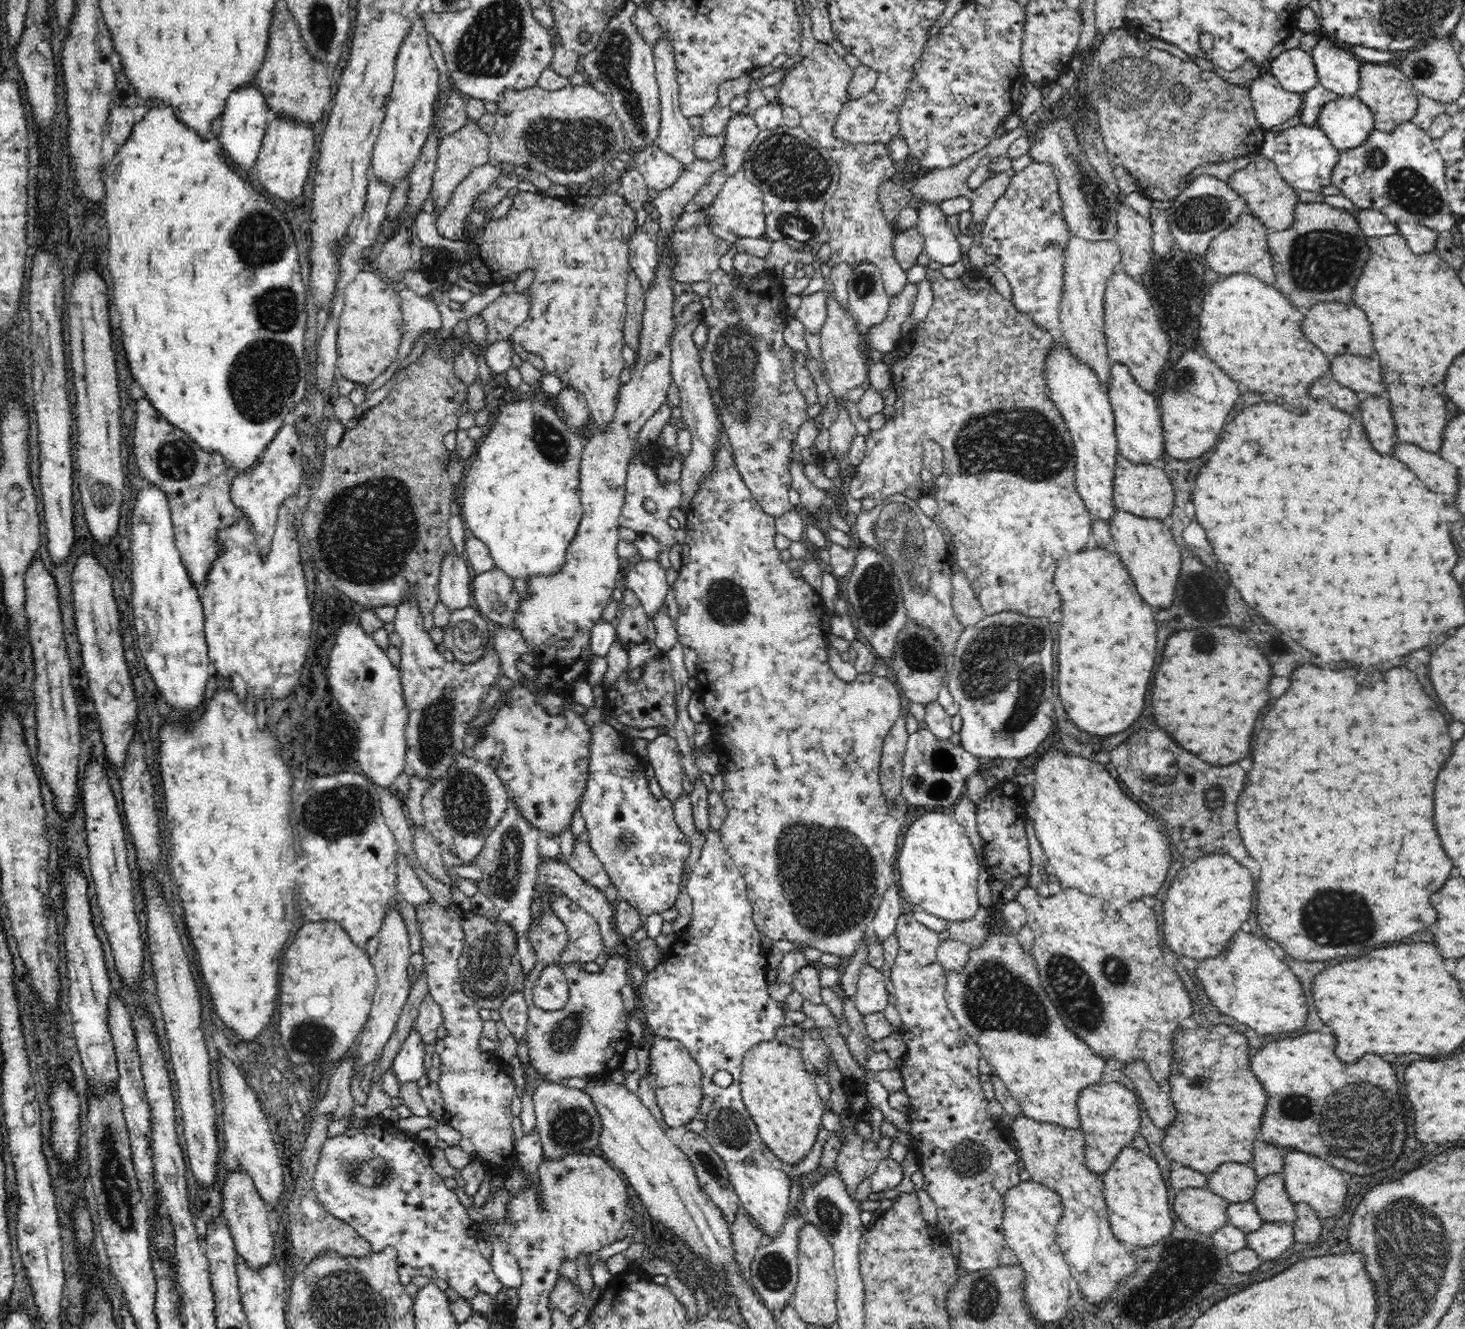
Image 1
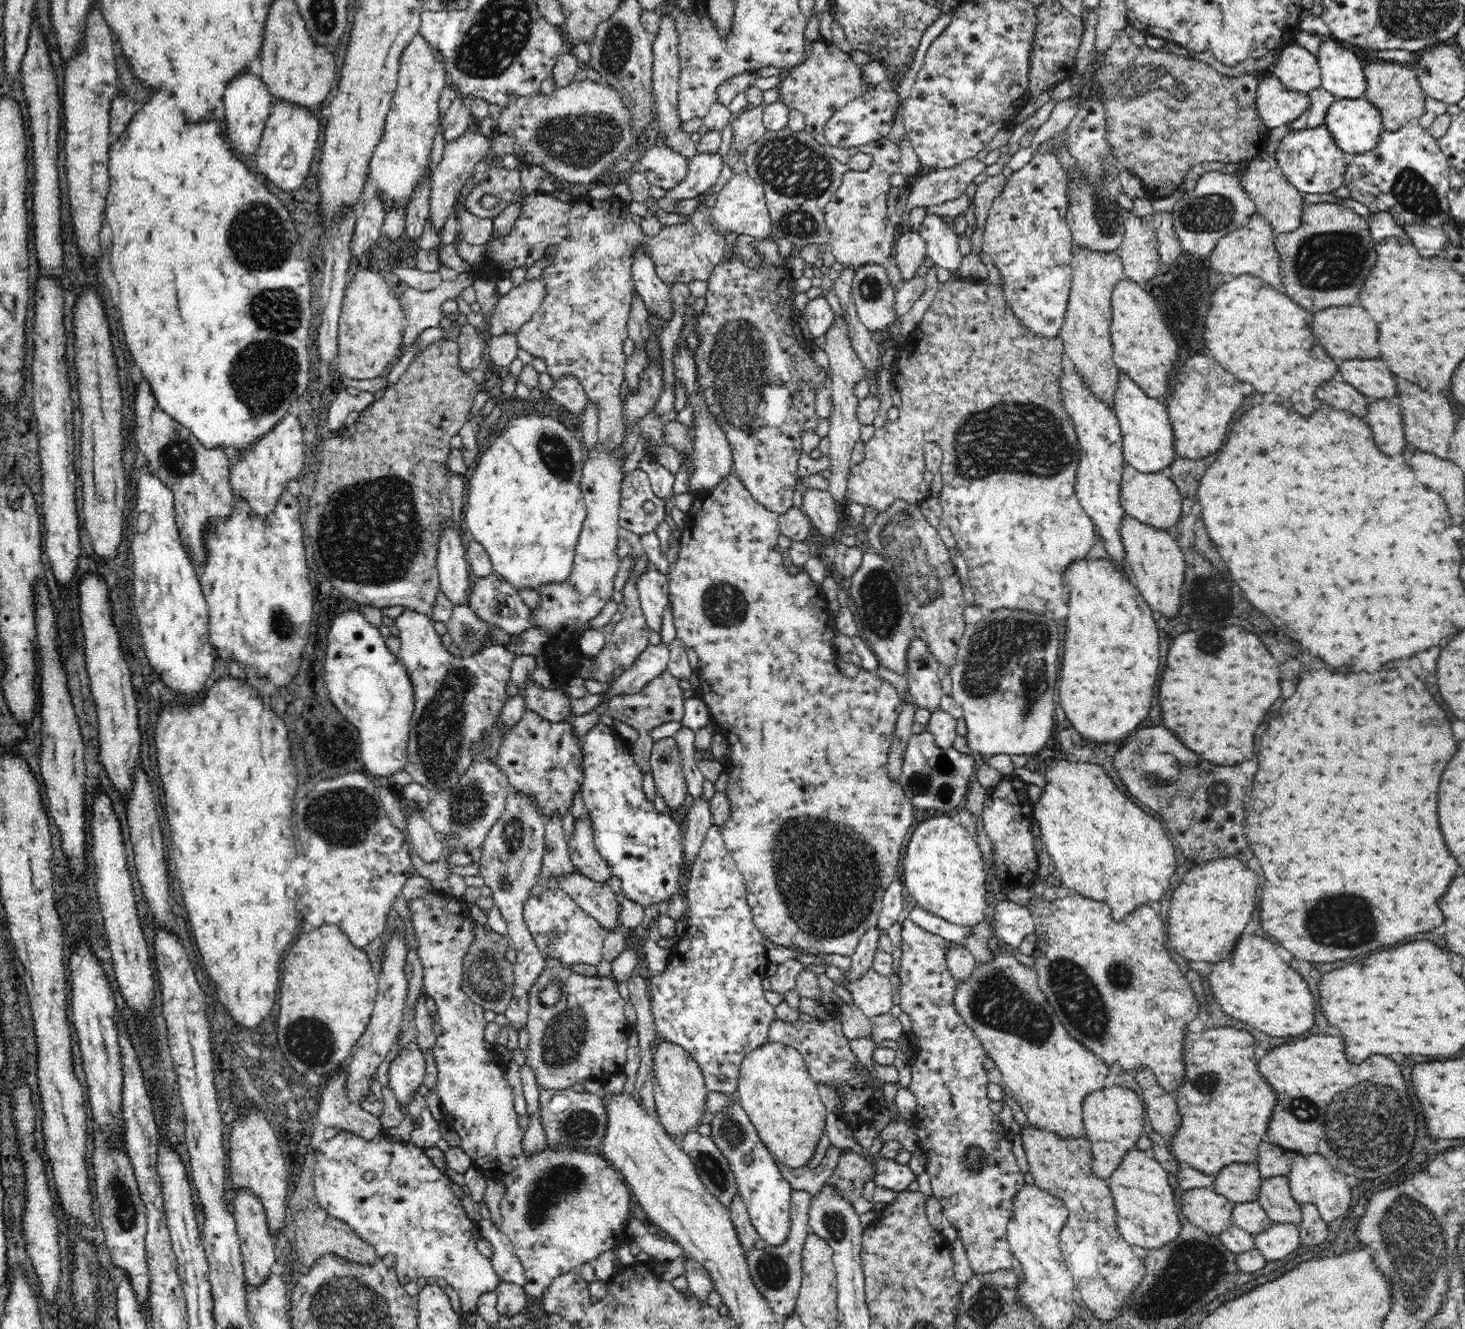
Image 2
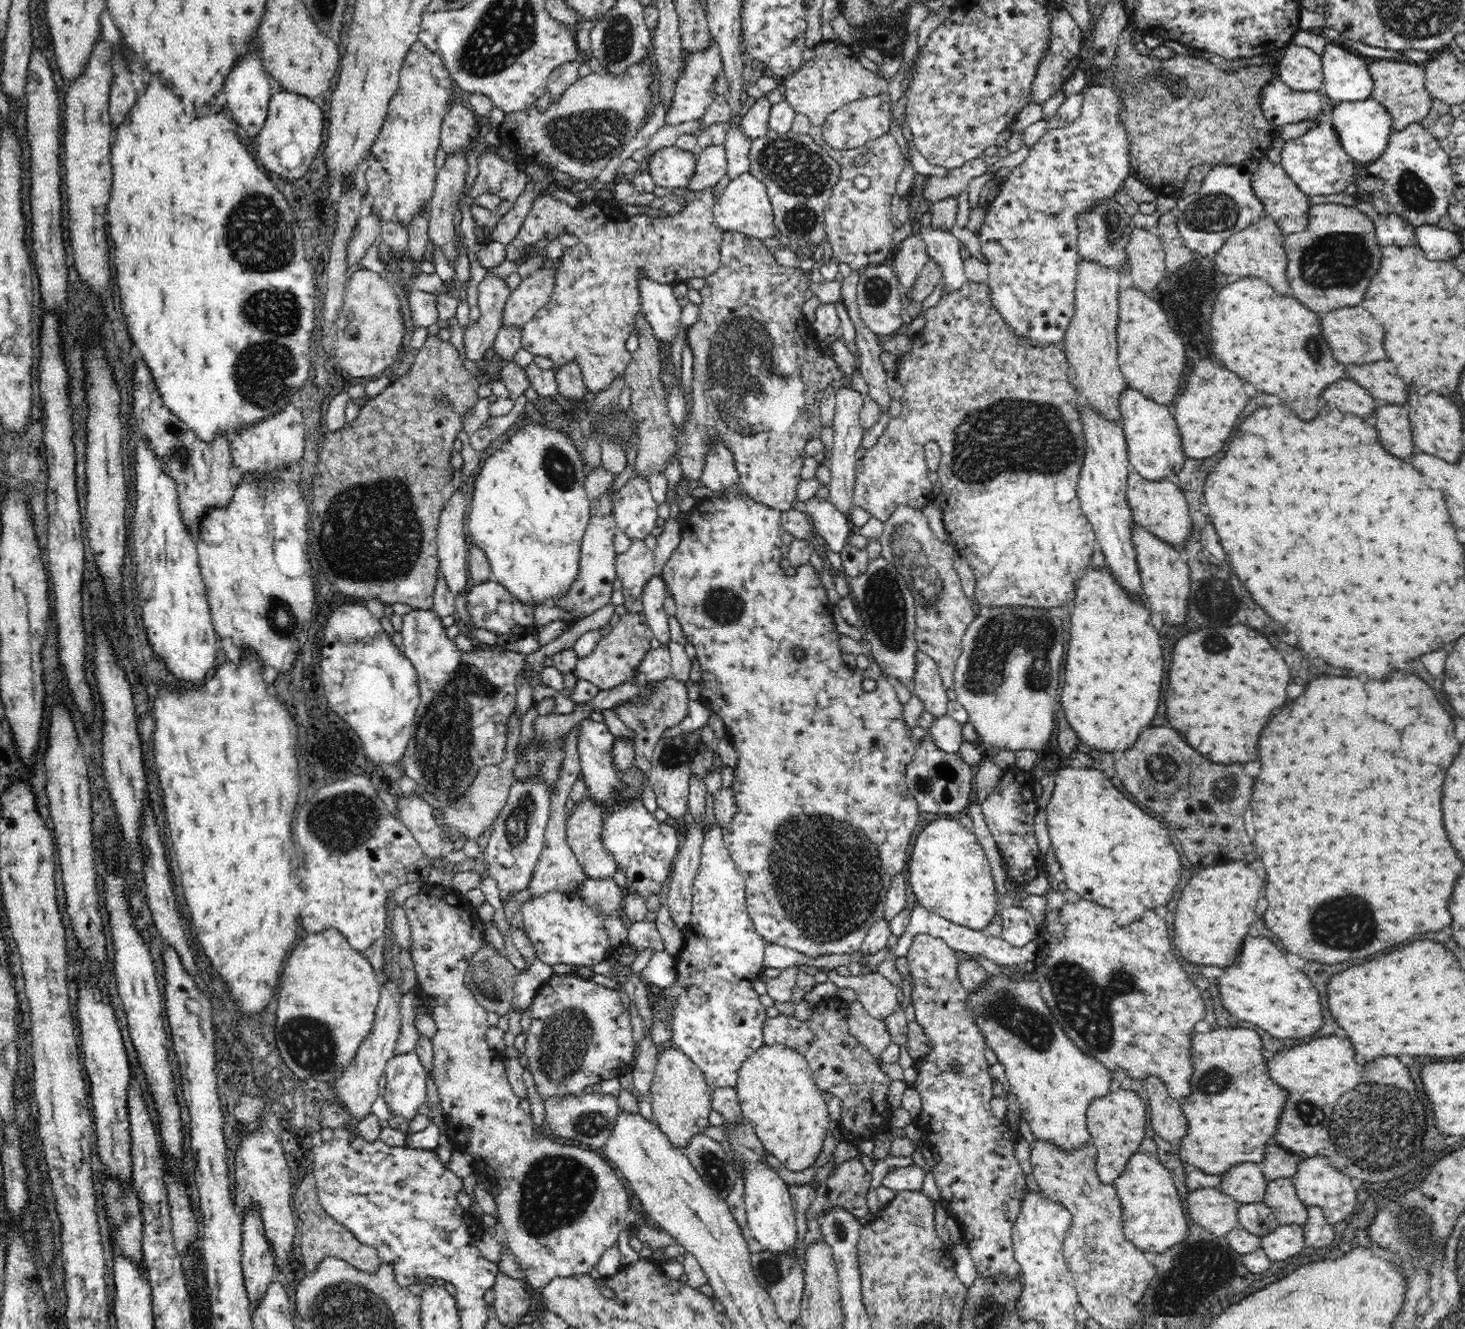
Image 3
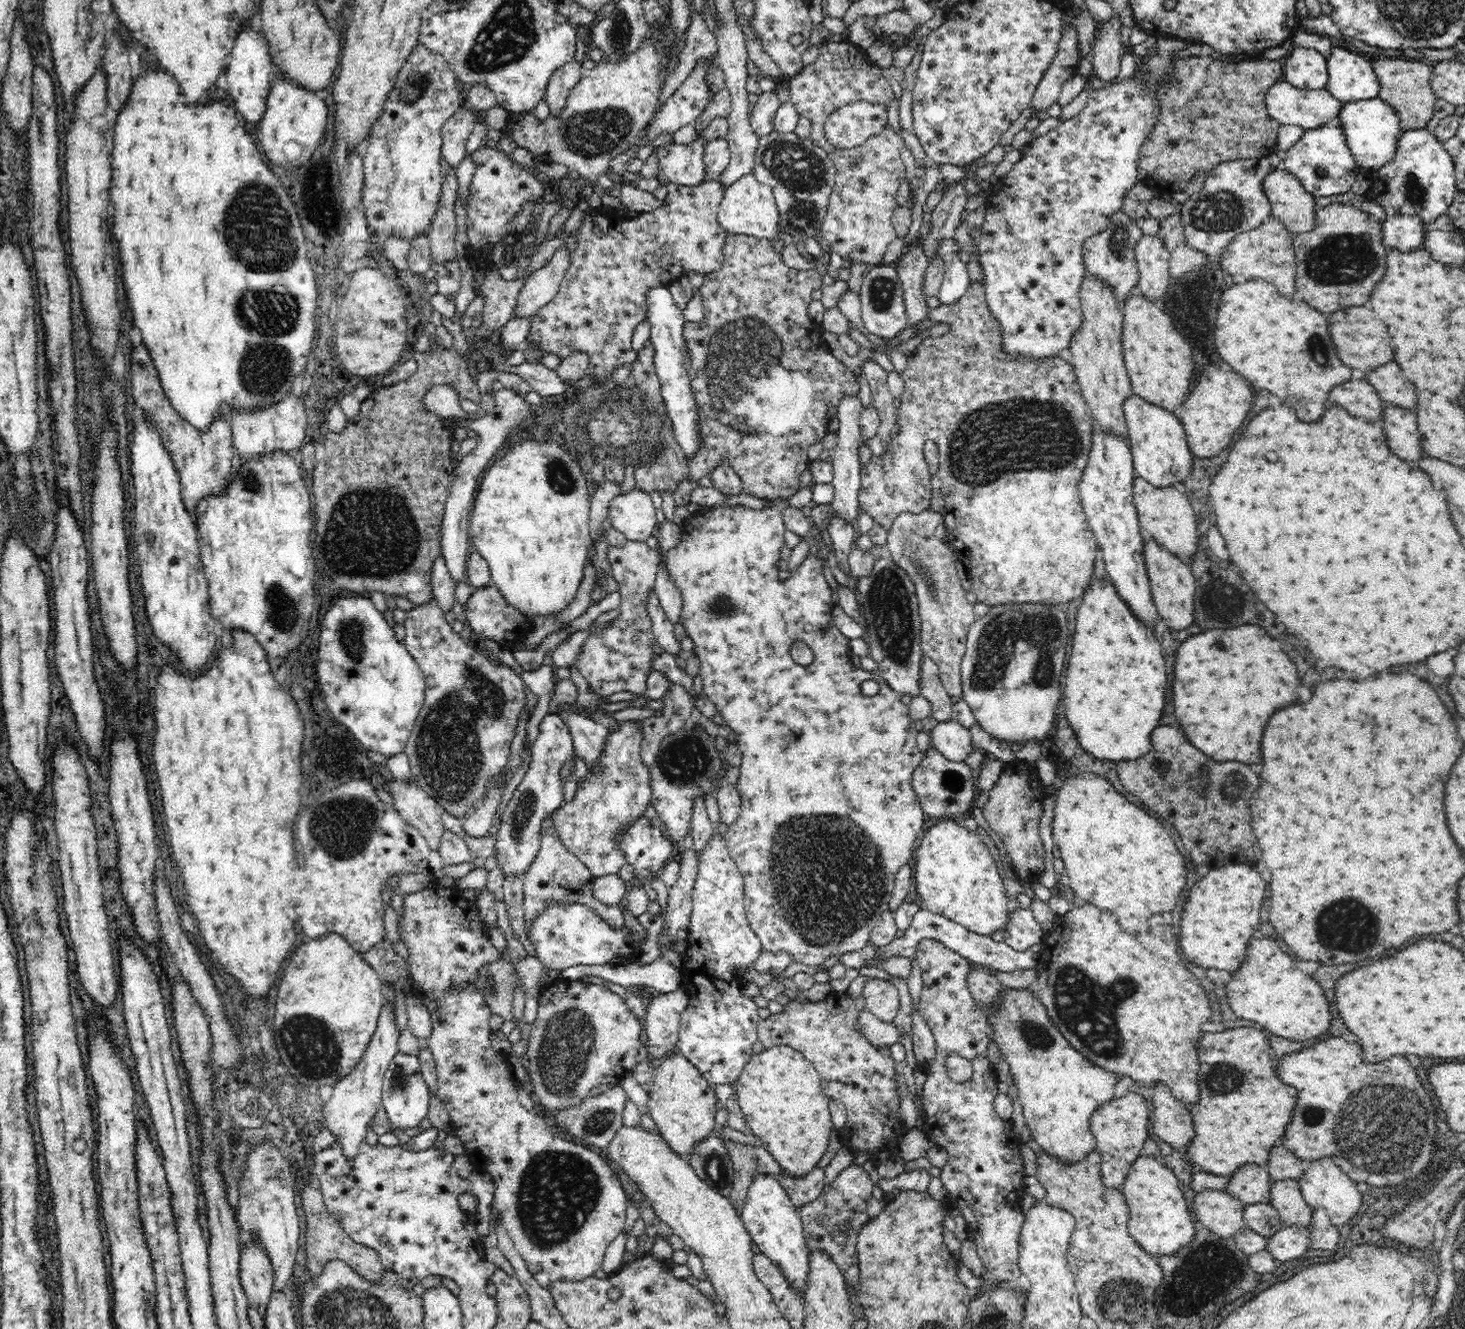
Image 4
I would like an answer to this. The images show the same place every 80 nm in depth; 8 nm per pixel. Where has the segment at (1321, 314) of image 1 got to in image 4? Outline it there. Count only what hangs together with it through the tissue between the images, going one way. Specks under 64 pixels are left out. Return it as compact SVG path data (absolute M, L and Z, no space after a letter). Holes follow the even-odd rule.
M1364 306L1334 312L1328 318L1330 318L1330 336L1336 344L1336 352L1338 352L1340 360L1346 366L1352 366L1352 368L1358 368L1358 370L1370 374L1378 366L1394 360L1394 352L1390 350L1388 326L1384 322L1380 322L1374 314L1370 316L1370 312Z

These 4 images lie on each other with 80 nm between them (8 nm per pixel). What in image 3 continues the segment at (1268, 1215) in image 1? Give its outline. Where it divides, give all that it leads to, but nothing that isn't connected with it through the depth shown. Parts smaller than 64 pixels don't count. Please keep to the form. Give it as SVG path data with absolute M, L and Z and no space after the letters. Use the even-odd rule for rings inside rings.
M1278 1178L1268 1181L1263 1202L1274 1213L1274 1218L1280 1225L1306 1225L1307 1207L1299 1201L1292 1179Z

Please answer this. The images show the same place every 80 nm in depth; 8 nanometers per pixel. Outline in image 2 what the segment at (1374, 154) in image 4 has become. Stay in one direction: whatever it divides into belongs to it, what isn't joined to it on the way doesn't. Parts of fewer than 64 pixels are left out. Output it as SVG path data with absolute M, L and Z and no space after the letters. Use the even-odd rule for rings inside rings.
M1364 96L1336 99L1328 108L1324 123L1338 148L1347 154L1372 150L1385 131L1378 107Z

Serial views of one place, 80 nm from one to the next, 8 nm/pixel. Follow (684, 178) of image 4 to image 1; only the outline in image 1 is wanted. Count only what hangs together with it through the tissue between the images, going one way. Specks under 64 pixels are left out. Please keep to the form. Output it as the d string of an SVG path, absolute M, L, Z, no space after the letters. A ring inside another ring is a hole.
M650 145L634 152L633 166L646 181L648 189L670 188L684 172L684 165L657 145Z

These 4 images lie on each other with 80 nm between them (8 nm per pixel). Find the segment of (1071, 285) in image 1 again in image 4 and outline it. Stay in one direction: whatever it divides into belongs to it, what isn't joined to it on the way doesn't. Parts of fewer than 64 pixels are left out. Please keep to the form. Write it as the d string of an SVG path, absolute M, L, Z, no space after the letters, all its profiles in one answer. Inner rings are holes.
M1090 272L1085 275L1078 292L1082 305L1082 322L1079 323L1078 330L1074 330L1066 356L1073 366L1093 422L1105 430L1113 431L1113 434L1120 434L1128 441L1122 404L1130 394L1133 394L1133 390L1123 360L1122 303L1117 301L1116 294L1113 293L1114 288L1109 285L1106 280L1090 275Z

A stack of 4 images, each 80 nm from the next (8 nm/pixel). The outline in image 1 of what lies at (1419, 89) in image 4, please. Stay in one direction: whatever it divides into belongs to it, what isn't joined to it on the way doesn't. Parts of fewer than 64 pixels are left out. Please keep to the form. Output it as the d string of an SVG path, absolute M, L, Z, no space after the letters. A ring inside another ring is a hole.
M1366 63L1359 68L1358 92L1356 96L1374 117L1374 128L1380 131L1392 131L1399 123L1408 122L1418 110L1420 94L1414 90L1410 80L1402 76L1396 63Z

